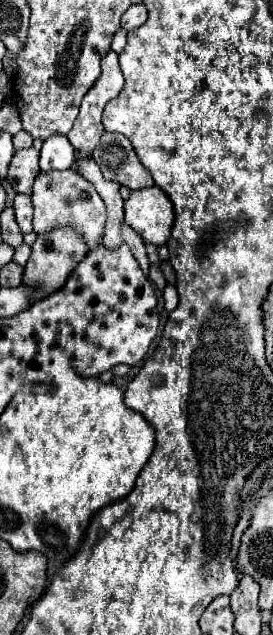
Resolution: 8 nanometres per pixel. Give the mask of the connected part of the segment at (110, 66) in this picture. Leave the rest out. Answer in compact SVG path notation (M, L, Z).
M110 50L102 58L100 78L94 82L94 86L86 92L86 96L82 100L76 124L66 134L68 140L72 142L72 146L76 150L80 150L84 156L90 156L92 150L96 148L96 144L100 142L100 136L104 134L104 126L102 126L104 106L106 106L106 102L110 102L112 98L116 98L120 94L122 86L124 86L124 78L120 72L118 54Z

